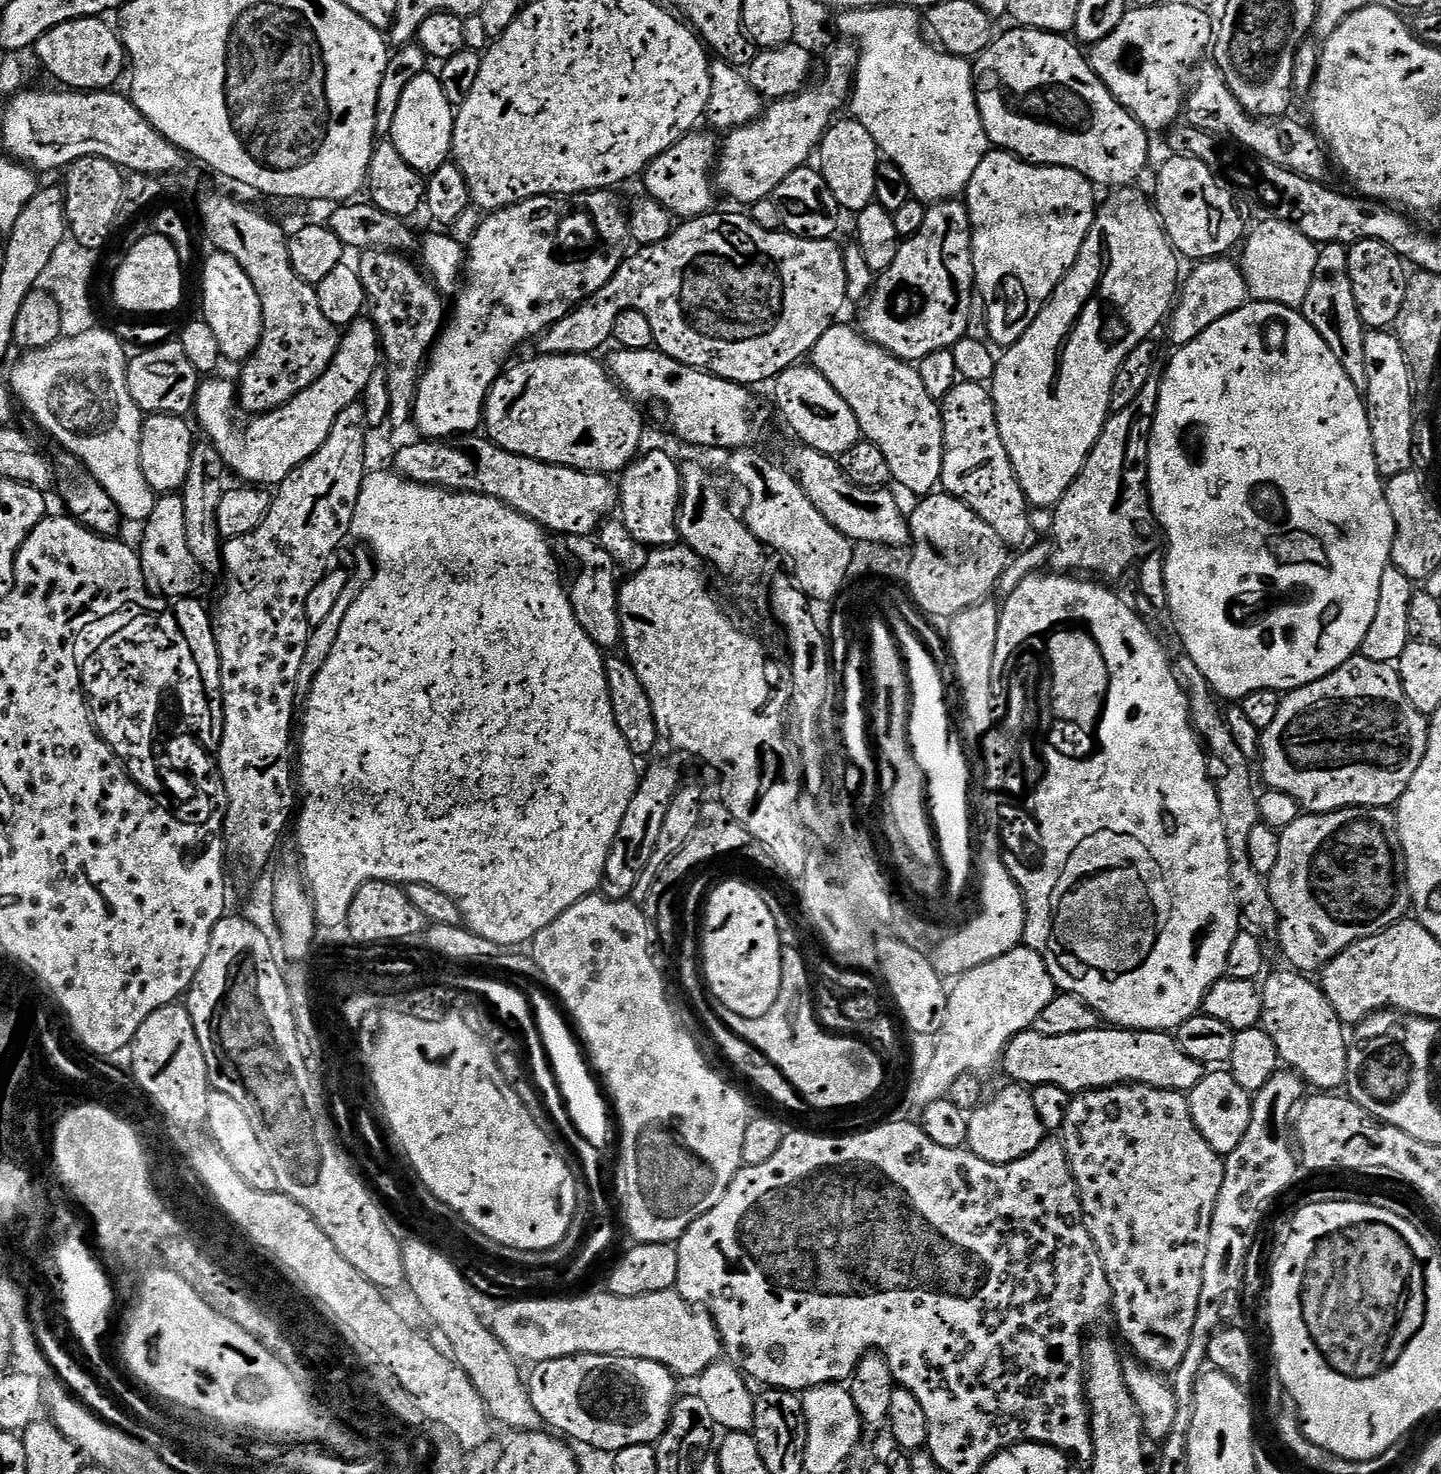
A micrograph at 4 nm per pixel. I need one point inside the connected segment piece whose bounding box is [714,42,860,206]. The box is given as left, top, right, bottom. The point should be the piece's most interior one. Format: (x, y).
(753, 159)

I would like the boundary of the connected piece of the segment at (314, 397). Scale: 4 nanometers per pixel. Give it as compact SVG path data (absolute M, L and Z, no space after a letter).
M361 318L356 320L350 325L347 325L343 329L342 335L340 337L340 345L338 346L338 350L334 354L334 358L330 362L330 366L322 373L317 380L312 383L306 390L302 390L299 394L296 395L289 404L283 404L280 408L276 408L272 412L265 412L263 414L256 414L251 417L252 420L249 424L243 424L240 421L241 413L238 411L238 388L235 383L232 384L228 380L212 380L216 378L208 378L203 381L200 385L200 389L198 390L198 394L196 395L196 407L194 409L194 417L196 416L195 423L198 425L200 423L200 428L205 432L203 434L206 437L206 440L209 444L212 444L217 448L218 454L221 455L225 462L225 466L228 471L232 474L235 474L241 481L247 482L252 486L278 486L283 482L286 477L294 471L299 464L302 462L306 462L306 458L310 458L315 452L320 449L322 446L322 442L326 442L326 438L330 434L330 426L334 426L334 418L338 418L338 414L342 414L342 410L346 410L346 406L350 406L351 404L357 403L363 397L364 391L366 390L366 386L370 386L370 378L374 378L374 370L378 367L381 367L382 364L382 353L381 353L381 345L380 345L380 336L379 330L376 328L376 325L372 322L371 319Z

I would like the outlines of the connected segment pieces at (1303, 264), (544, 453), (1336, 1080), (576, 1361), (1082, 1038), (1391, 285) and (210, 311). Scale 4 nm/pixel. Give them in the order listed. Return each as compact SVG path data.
M1272 217L1262 220L1253 231L1249 231L1243 245L1244 256L1240 258L1249 297L1256 302L1270 301L1272 304L1301 309L1317 266L1319 247L1290 222Z
M536 354L533 360L524 360L521 364L513 363L505 367L494 382L492 395L484 403L482 424L485 429L488 427L487 439L502 450L547 464L561 464L583 472L623 473L641 455L644 416L640 413L641 405L616 383L611 371L605 365L603 368L596 359L595 355Z
M1295 970L1288 972L1267 973L1268 981L1263 981L1260 993L1262 994L1262 1018L1260 1024L1264 1032L1270 1034L1274 1046L1278 1050L1281 1061L1301 1080L1312 1084L1316 1090L1340 1090L1345 1087L1348 1078L1348 1045L1349 1037L1344 1036L1346 1025L1338 1018L1330 998L1326 998L1323 987L1316 984L1315 979L1305 973Z
M602 1354L567 1356L566 1358L554 1358L553 1360L542 1362L541 1364L535 1365L531 1371L532 1373L527 1373L526 1376L530 1402L533 1403L535 1410L537 1410L541 1418L544 1419L545 1425L547 1425L549 1429L557 1428L557 1430L552 1430L555 1430L561 1437L567 1438L569 1441L577 1440L578 1442L586 1442L587 1445L597 1447L598 1450L606 1450L612 1453L616 1453L618 1450L626 1450L626 1446L638 1446L639 1444L655 1445L656 1441L659 1440L665 1430L668 1429L668 1423L672 1417L672 1405L675 1404L678 1399L678 1391L676 1392L676 1383L678 1383L678 1380L669 1368L653 1360L643 1360L642 1358L634 1358L633 1356L603 1356Z
M1115 1026L1086 1030L1086 1034L1062 1034L1062 1038L1046 1038L1031 1030L1020 1032L1005 1048L1003 1064L1009 1081L1025 1086L1062 1086L1073 1094L1115 1084L1149 1084L1187 1094L1206 1074L1205 1065L1187 1056L1169 1033L1134 1032Z
M1358 241L1348 248L1350 262L1350 286L1354 286L1354 302L1358 302L1358 314L1365 329L1388 330L1402 310L1402 298L1406 298L1409 269L1400 255L1380 241Z
M219 250L204 264L204 281L200 284L200 300L204 303L202 318L214 330L218 337L218 350L225 361L249 360L258 346L264 331L262 330L262 302L258 298L258 290L254 290L254 282L250 282L250 274L242 270L242 266L230 254Z

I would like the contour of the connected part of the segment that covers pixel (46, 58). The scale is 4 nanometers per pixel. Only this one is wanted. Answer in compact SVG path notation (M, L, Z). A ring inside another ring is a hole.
M101 17L74 19L47 31L34 45L41 64L73 91L107 91L116 86L128 62L119 31Z

